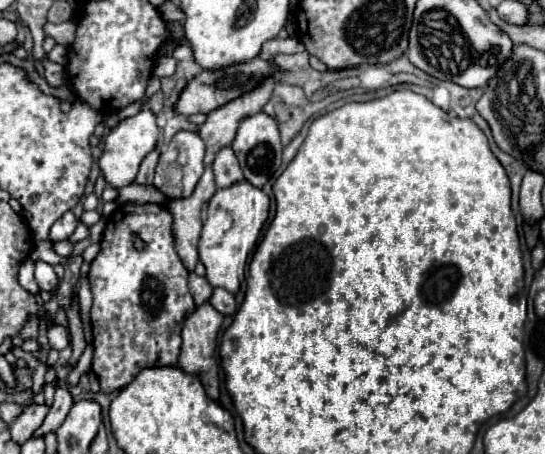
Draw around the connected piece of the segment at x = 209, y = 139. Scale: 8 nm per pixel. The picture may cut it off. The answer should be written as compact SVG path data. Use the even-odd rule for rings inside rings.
M270 77L270 81L262 81L262 85L254 91L250 91L246 97L238 97L226 105L222 105L206 117L206 121L198 129L198 135L202 137L202 141L206 145L204 165L212 165L216 153L234 141L236 129L242 119L252 117L262 111L262 107L268 103L268 99L272 95L274 83L276 83L276 79Z

